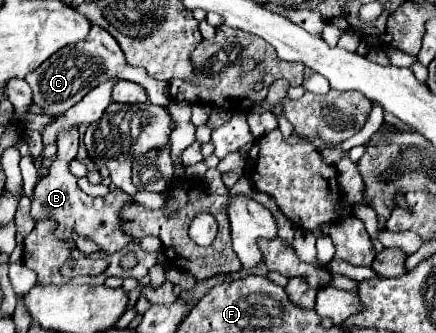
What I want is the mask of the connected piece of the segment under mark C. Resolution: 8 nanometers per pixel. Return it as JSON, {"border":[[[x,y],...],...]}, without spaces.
{"border":[[[92,26],[90,34],[84,40],[80,40],[72,46],[64,46],[64,50],[58,50],[56,54],[52,54],[52,58],[42,62],[42,66],[38,66],[34,72],[30,72],[24,80],[32,88],[32,102],[38,104],[46,116],[56,118],[56,116],[64,114],[68,108],[72,108],[76,102],[80,102],[88,94],[88,90],[92,90],[100,80],[104,82],[104,78],[112,78],[112,74],[116,74],[116,78],[134,80],[136,84],[144,86],[152,104],[168,106],[168,102],[170,102],[168,84],[158,82],[156,78],[148,76],[144,72],[144,68],[128,66],[118,42],[100,26]]]}

